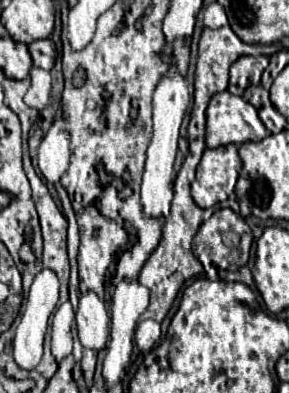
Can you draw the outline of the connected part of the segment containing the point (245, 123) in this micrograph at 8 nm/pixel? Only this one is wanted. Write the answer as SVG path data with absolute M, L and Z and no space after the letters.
M222 91L210 99L210 105L206 109L206 147L208 149L216 149L220 145L230 145L230 143L242 145L246 141L262 141L266 135L268 131L260 121L258 111L242 97Z

